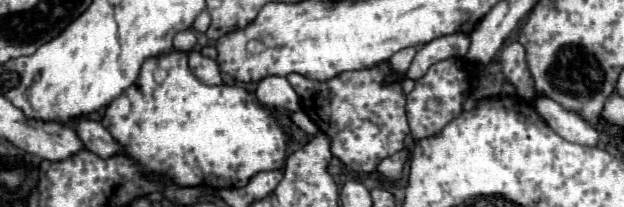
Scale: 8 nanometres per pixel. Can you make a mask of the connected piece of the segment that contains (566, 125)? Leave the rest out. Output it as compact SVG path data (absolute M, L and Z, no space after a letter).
M542 96L536 100L538 114L548 122L548 126L558 132L564 140L578 143L584 146L598 146L600 141L599 132L584 122L574 112L562 110L560 104L556 104L552 98Z

